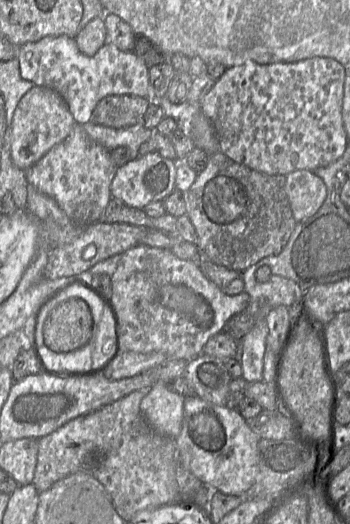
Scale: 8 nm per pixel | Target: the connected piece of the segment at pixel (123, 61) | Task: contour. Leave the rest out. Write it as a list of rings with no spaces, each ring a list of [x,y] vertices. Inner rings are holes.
[[[47,36],[36,42],[17,47],[20,74],[36,86],[58,92],[66,101],[77,124],[91,122],[98,102],[110,95],[133,95],[153,100],[155,92],[149,80],[149,68],[133,52],[124,52],[112,44],[103,45],[94,56],[86,56],[79,49],[75,38]]]

